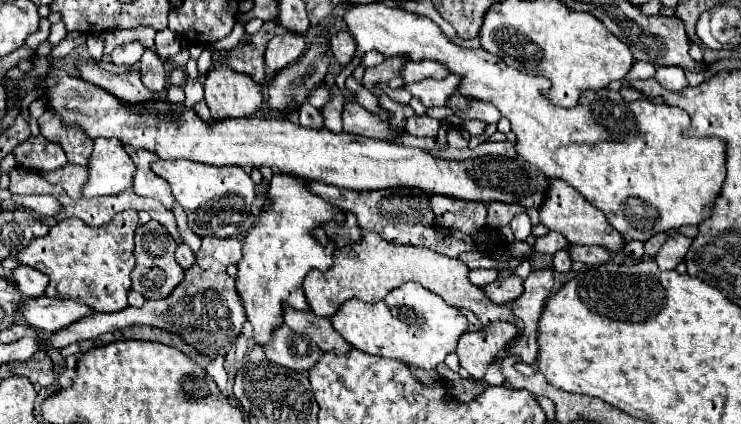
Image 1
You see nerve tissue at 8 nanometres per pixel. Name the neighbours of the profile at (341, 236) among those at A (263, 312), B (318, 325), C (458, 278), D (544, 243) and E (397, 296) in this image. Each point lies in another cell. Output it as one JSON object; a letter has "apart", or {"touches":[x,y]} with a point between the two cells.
{"A":{"touches":[335,220]},"B":"apart","C":{"touches":[357,239]},"D":"apart","E":"apart"}

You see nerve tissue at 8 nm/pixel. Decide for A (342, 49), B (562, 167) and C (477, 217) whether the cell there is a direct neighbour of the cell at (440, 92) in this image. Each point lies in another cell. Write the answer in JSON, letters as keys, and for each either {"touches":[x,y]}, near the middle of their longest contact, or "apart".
{"A":"apart","B":{"touches":[460,80]},"C":"apart"}

